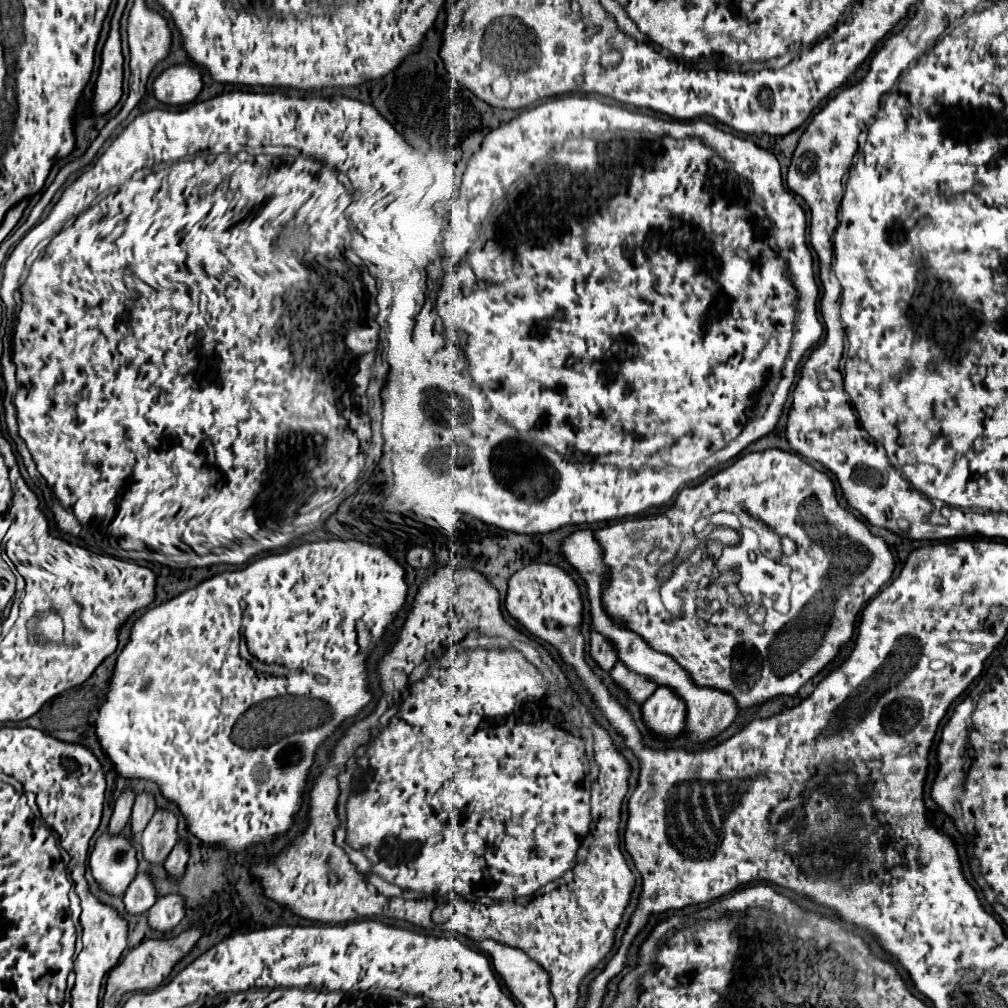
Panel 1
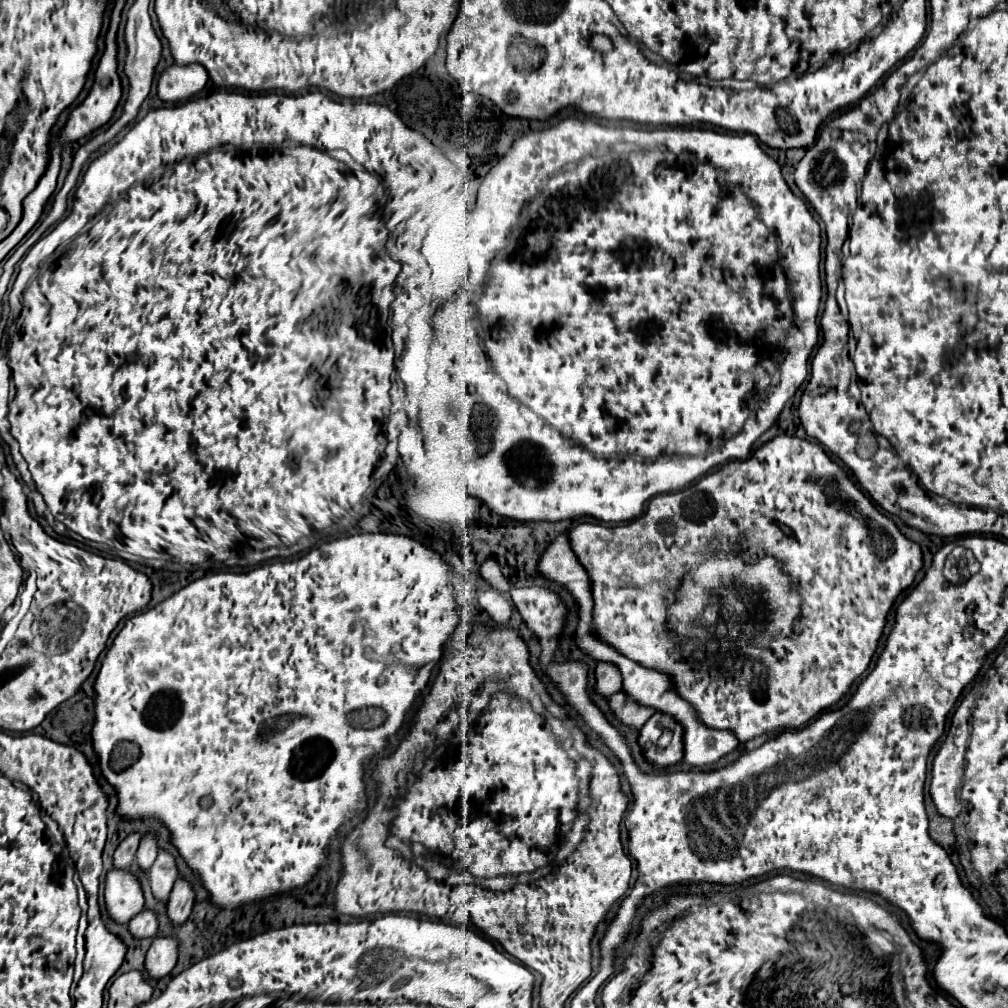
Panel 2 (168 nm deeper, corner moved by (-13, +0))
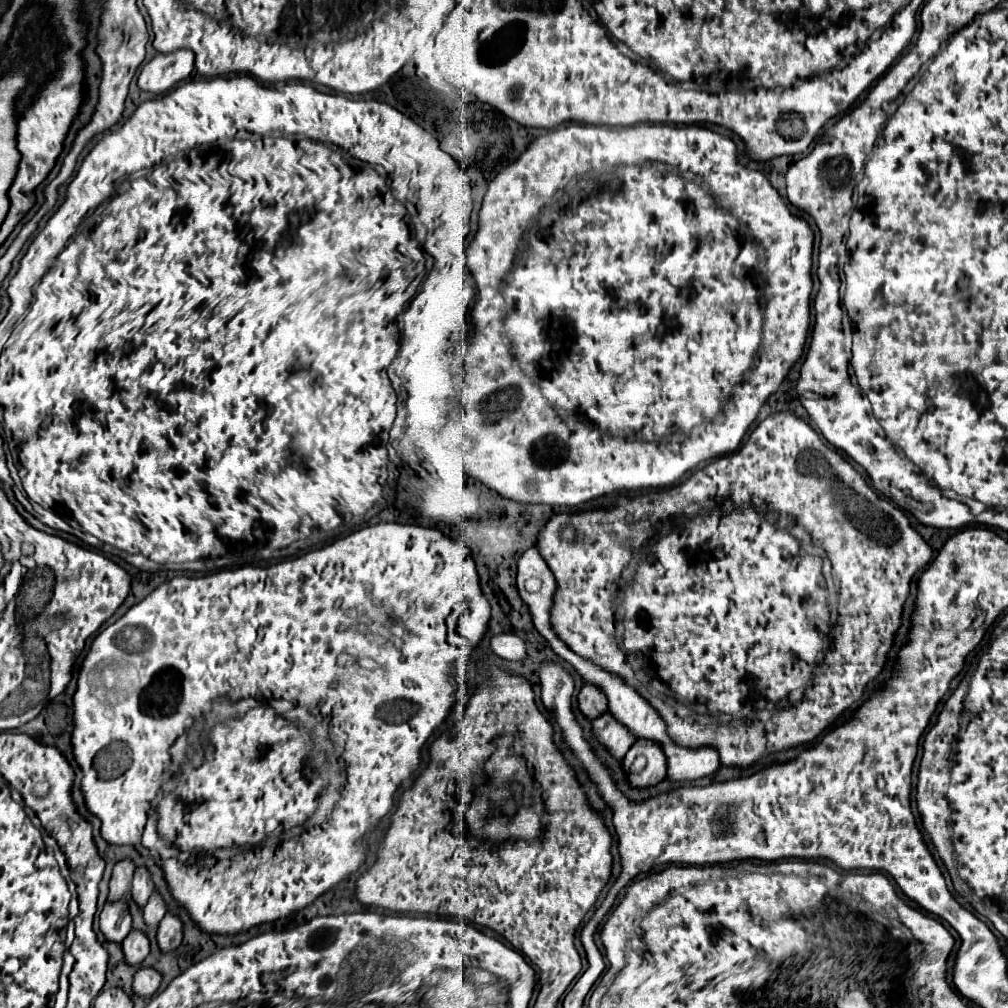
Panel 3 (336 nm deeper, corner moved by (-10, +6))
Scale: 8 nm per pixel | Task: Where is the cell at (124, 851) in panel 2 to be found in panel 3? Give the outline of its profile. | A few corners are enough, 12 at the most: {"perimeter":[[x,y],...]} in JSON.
{"perimeter":[[123,858],[113,866],[109,900],[131,890],[135,864]]}

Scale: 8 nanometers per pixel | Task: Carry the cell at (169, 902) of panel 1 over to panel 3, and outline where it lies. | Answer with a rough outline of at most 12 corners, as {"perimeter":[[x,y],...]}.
{"perimeter":[[139,966],[133,992],[153,996],[163,974],[153,966]]}

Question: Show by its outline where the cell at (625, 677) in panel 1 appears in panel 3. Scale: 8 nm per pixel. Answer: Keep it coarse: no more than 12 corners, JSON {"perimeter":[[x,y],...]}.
{"perimeter":[[611,714],[593,720],[593,732],[615,758],[635,742]]}

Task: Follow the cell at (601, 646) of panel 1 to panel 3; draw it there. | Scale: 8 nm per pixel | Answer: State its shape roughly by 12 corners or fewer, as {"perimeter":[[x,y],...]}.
{"perimeter":[[585,684],[577,696],[585,716],[605,712],[607,698],[599,686]]}

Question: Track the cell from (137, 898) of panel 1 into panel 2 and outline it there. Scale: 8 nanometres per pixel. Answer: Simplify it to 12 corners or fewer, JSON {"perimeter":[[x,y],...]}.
{"perimeter":[[148,910],[132,918],[128,932],[142,940],[154,938],[156,916]]}

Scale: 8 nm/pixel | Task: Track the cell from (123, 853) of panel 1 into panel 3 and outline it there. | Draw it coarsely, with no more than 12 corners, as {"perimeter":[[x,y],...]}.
{"perimeter":[[125,898],[105,902],[99,928],[107,940],[123,942],[131,930]]}

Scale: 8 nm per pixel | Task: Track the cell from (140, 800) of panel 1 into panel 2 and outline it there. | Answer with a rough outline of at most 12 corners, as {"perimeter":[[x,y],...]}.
{"perimeter":[[144,836],[136,854],[140,870],[148,872],[156,860],[154,836]]}

